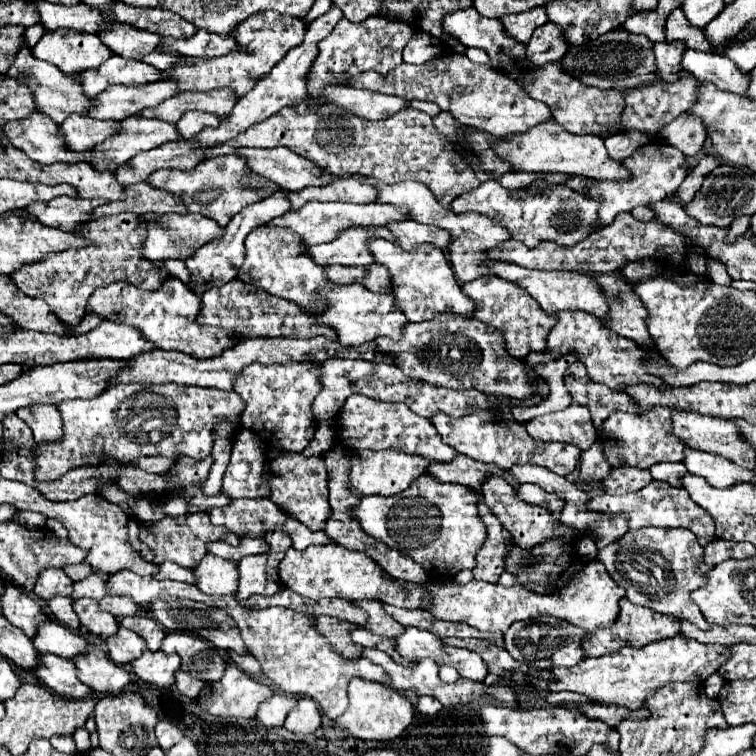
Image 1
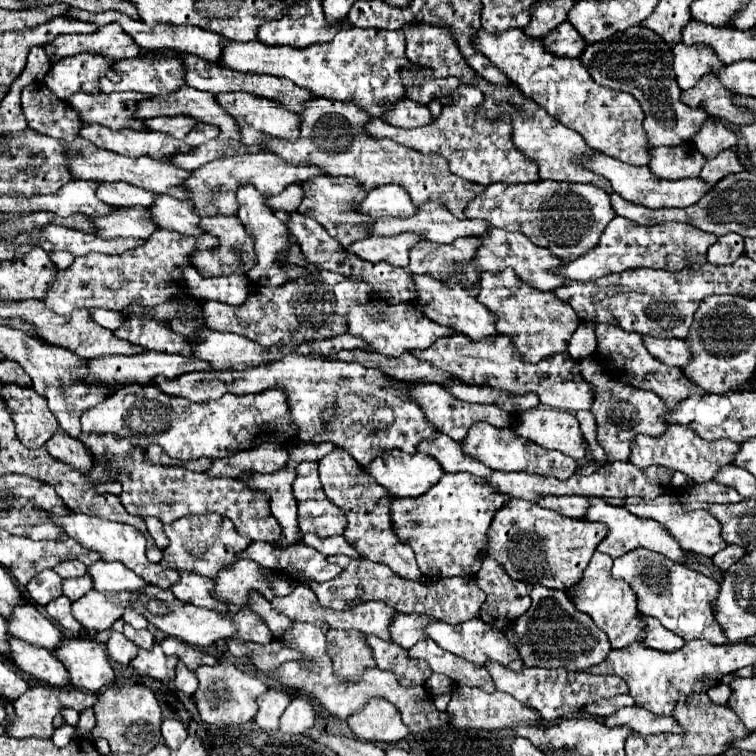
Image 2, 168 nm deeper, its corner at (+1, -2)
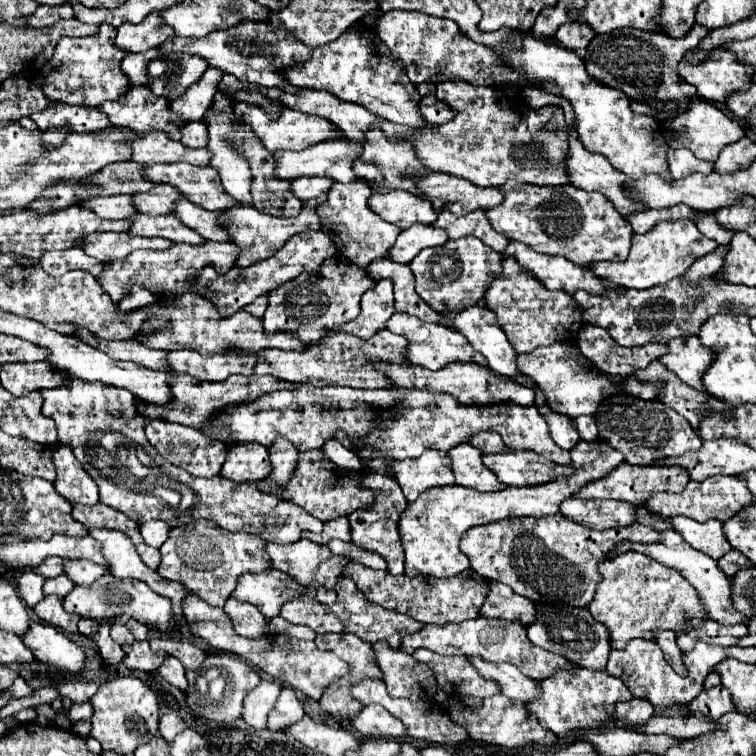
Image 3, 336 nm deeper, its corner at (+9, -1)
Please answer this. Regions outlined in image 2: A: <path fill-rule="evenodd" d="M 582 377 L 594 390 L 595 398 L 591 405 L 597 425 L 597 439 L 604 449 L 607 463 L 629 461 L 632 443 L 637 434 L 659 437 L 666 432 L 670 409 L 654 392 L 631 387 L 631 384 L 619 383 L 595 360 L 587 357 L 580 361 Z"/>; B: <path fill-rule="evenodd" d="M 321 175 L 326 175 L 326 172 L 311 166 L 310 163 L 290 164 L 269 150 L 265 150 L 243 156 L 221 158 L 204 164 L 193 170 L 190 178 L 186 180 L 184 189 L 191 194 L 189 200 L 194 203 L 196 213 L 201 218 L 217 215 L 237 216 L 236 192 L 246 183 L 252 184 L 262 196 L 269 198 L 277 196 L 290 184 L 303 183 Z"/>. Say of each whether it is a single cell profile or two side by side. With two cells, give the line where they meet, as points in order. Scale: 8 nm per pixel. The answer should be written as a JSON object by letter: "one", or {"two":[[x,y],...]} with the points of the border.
{"A":"one","B":"one"}

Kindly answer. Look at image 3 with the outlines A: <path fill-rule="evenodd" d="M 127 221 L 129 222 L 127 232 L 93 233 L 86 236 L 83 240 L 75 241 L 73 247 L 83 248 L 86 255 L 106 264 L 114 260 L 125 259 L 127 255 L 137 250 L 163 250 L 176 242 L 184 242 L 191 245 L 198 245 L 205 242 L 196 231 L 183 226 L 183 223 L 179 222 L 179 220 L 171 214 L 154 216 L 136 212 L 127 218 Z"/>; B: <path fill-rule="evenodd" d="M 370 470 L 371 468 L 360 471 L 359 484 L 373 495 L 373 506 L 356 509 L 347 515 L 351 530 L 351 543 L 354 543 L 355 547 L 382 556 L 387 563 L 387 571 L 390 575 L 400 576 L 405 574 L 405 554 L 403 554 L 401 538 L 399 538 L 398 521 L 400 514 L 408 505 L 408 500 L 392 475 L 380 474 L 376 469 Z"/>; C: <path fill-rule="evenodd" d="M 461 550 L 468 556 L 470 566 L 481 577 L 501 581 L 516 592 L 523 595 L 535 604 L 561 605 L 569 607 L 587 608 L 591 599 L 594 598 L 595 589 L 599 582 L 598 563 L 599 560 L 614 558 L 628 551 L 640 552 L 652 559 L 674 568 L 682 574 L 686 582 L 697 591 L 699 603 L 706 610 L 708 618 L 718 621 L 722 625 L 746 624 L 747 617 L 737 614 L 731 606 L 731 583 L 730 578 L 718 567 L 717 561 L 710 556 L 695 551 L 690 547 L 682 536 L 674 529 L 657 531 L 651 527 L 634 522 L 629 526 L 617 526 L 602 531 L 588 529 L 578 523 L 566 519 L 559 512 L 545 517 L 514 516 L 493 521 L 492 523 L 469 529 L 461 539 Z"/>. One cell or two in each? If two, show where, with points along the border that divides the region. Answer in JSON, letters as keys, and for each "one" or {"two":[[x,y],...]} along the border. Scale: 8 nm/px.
{"A":{"two":[[127,232],[139,236],[161,236],[172,242]]},"B":"one","C":{"two":[[658,531],[658,537],[653,542],[620,540],[606,554],[607,557]]}}

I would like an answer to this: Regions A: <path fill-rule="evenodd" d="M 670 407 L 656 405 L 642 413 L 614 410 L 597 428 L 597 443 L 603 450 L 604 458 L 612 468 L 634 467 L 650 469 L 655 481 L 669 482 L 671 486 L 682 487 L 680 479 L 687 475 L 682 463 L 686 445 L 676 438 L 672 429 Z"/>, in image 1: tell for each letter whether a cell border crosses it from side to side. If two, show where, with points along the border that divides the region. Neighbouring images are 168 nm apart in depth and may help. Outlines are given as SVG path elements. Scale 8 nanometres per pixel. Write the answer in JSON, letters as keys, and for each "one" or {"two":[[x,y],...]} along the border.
{"A":{"two":[[681,463],[658,462],[650,468]]}}

